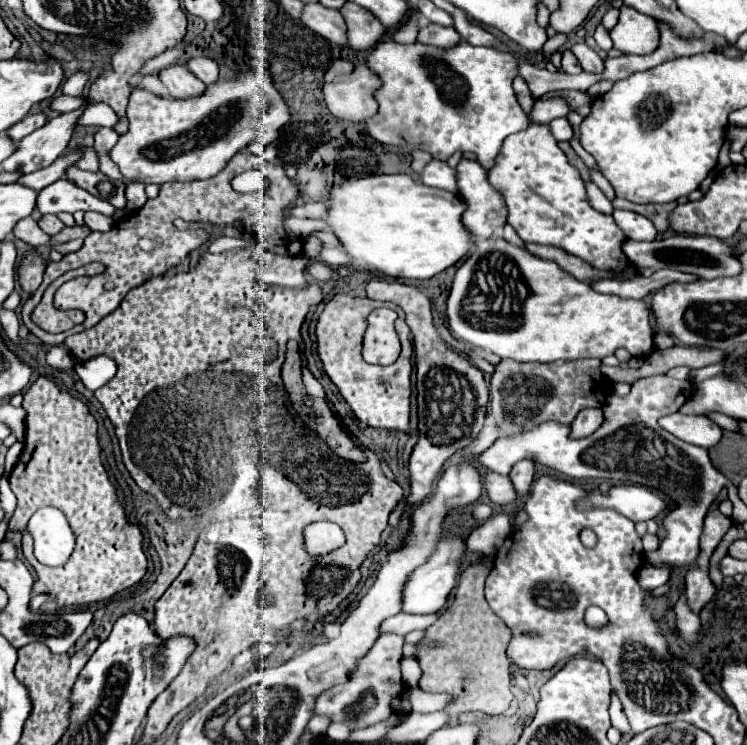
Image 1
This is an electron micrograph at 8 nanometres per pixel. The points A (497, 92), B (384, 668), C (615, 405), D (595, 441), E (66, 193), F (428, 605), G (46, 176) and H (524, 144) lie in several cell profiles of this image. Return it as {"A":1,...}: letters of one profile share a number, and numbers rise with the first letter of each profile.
{"A":1,"B":2,"C":3,"D":3,"E":4,"F":5,"G":6,"H":7}

